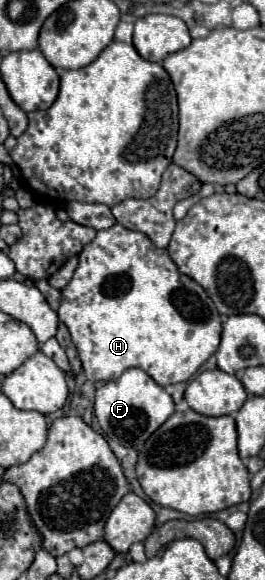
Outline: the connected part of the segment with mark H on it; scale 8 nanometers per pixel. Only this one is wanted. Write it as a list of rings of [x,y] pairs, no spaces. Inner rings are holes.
[[[113,225],[111,229],[105,229],[105,231],[97,231],[97,237],[85,245],[85,249],[79,253],[79,265],[75,269],[75,275],[73,279],[69,281],[67,287],[63,287],[61,291],[61,307],[59,307],[59,319],[69,327],[69,333],[71,333],[71,339],[77,347],[77,353],[79,353],[79,359],[83,363],[83,371],[85,371],[85,377],[89,381],[109,381],[109,379],[117,379],[125,369],[129,367],[139,367],[143,369],[145,373],[149,373],[161,387],[165,385],[171,385],[171,383],[183,383],[187,379],[191,379],[197,369],[217,351],[219,347],[219,339],[221,339],[221,315],[217,313],[211,297],[205,293],[205,289],[201,285],[197,285],[191,277],[185,277],[179,273],[177,265],[173,263],[173,259],[169,257],[169,253],[165,249],[159,249],[155,247],[149,237],[145,237],[145,233],[141,231],[131,231],[131,229],[125,229],[121,225]]]

